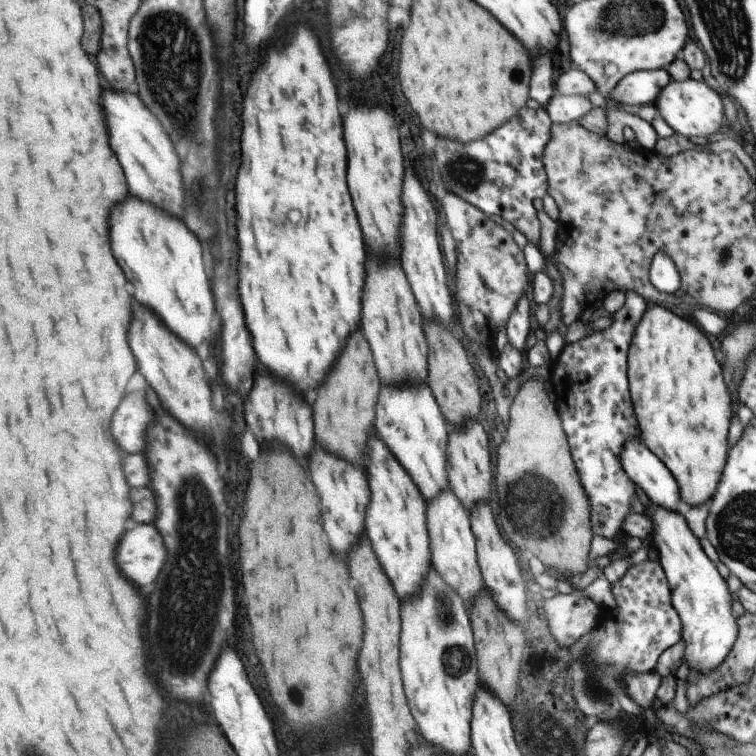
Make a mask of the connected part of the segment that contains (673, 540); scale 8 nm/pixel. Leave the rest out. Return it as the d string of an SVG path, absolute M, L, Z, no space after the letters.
M649 504L647 516L653 526L647 544L659 552L659 560L665 564L665 572L669 572L669 584L673 584L673 608L681 612L681 640L685 642L681 664L687 662L689 670L703 676L705 672L719 668L737 640L739 626L735 626L735 618L731 616L731 596L715 566L701 550L697 536L691 534L693 530L685 516L657 504Z

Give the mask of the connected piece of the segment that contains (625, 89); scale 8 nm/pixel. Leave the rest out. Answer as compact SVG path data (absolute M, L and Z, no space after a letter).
M665 68L651 72L633 72L611 90L611 102L621 106L651 106L661 88L665 88L669 82L671 76Z

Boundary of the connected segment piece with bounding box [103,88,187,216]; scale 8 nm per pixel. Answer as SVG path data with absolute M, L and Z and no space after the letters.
M105 90L105 120L109 120L109 140L117 148L117 156L125 168L131 194L163 206L175 216L185 212L185 176L181 174L183 166L175 152L171 138L167 136L159 118L147 108L145 100L137 92L119 92Z

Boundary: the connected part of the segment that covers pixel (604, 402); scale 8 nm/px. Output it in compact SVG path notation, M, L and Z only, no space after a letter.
M625 292L625 304L619 312L611 314L609 318L613 318L613 324L609 328L605 328L603 332L595 332L579 342L571 342L565 344L561 354L557 356L557 360L549 360L549 382L551 388L555 392L555 404L559 404L559 416L561 416L561 424L565 426L565 434L569 438L571 450L573 450L573 464L577 464L577 472L581 478L581 484L585 488L585 494L589 496L589 504L591 504L591 526L593 526L593 534L603 536L613 540L623 526L625 516L631 510L637 510L637 496L635 496L635 484L629 480L629 476L623 470L621 464L621 450L625 446L625 442L639 438L639 424L633 416L633 408L631 408L631 398L627 392L627 348L631 342L631 336L639 324L641 314L645 314L647 310L647 300L643 296L639 296L637 292Z

